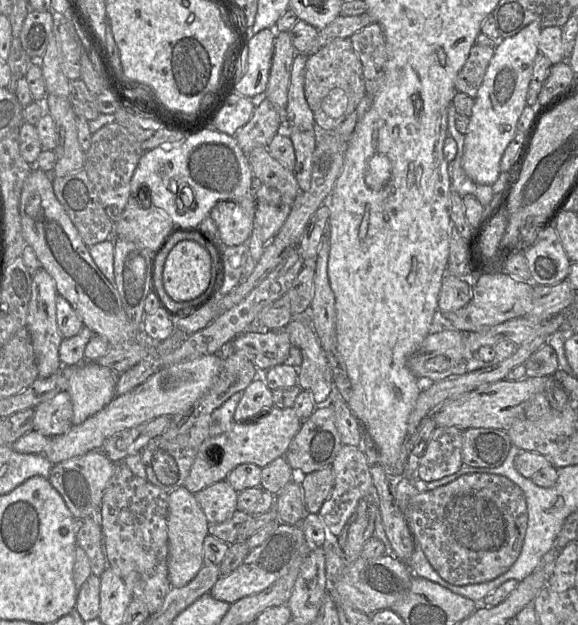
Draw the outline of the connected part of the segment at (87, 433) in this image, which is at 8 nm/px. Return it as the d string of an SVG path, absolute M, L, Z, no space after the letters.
M218 353L201 355L161 368L142 384L123 395L116 395L102 410L66 433L51 438L43 454L53 464L101 450L103 442L124 429L136 427L160 416L174 416L187 411L215 382L224 358Z

